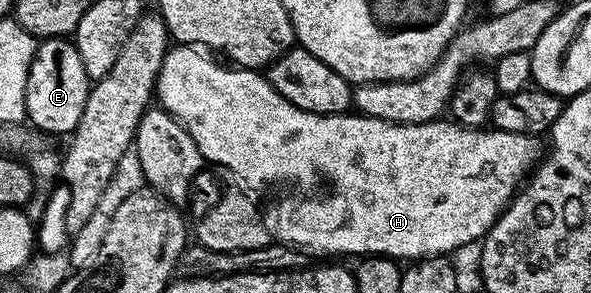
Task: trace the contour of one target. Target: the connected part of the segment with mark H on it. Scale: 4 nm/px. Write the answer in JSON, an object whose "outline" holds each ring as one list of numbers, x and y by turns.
{"outline":[[175,44,170,49,160,68,160,74,156,79,154,95,157,97,158,107,164,108,175,121,181,125,197,142,197,150,201,150,204,161,208,165,220,164,223,168,231,168,231,172,244,185,247,184,287,184,298,176,331,176,335,183,335,193,327,196,324,200,287,200,283,204,283,217,273,224,273,232,282,243,290,244,291,247,302,250,304,253,312,252,315,256,355,256,362,258,368,254,376,256,390,256,402,258,411,262,416,258,428,256,442,256,452,254,458,248,466,244,482,241,487,231,495,224,495,219,502,214,504,208,511,203,511,197,519,191,526,177,530,176,533,169,541,159,539,152,539,136,526,136,525,134,513,134,512,132,500,132,498,130,480,130,478,128,462,128,459,124,447,118,430,120,424,124,394,124,377,118,369,118,358,114,344,114,342,116,322,116,301,110,293,106,277,89,267,81,266,75,249,68,238,66,222,68,206,51,189,44]]}

